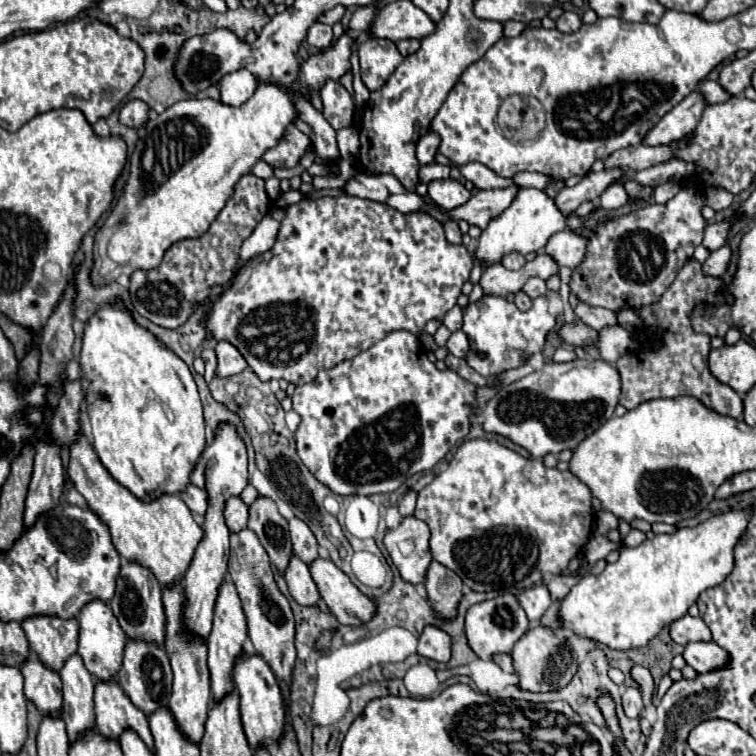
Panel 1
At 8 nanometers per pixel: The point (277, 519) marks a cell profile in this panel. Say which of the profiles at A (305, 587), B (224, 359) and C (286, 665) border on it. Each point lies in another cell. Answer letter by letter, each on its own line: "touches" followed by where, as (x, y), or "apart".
A: touches (288, 564)
B: apart
C: touches (261, 544)

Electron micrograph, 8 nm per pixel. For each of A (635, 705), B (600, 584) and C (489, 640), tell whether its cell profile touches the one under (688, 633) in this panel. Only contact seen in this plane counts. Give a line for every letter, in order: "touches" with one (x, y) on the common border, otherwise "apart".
A: apart
B: touches (676, 619)
C: apart

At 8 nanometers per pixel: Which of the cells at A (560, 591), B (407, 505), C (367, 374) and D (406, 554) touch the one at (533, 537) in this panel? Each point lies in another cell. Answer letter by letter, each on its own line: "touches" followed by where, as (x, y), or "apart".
A: touches (558, 573)
B: touches (415, 503)
C: touches (456, 445)
D: touches (429, 533)

